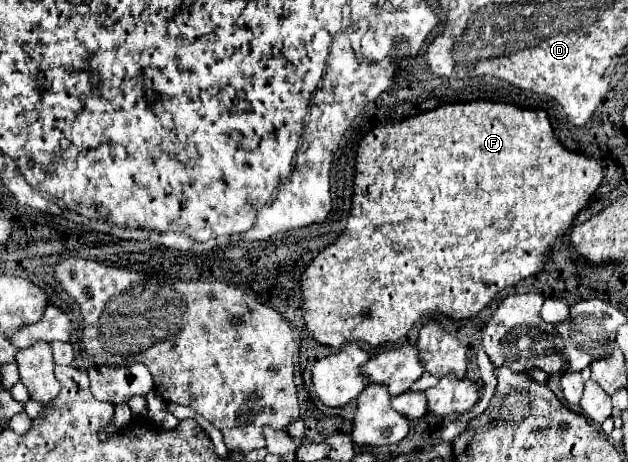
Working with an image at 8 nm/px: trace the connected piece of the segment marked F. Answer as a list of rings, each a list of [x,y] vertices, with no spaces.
[[[474,100],[460,104],[444,104],[420,116],[414,116],[404,122],[388,122],[370,130],[358,148],[356,156],[356,176],[354,176],[354,194],[352,194],[352,214],[348,218],[346,230],[340,238],[320,252],[308,270],[302,276],[302,294],[304,294],[304,318],[310,334],[324,346],[340,348],[348,342],[366,342],[370,346],[380,346],[384,342],[396,342],[406,336],[416,320],[430,312],[446,314],[454,320],[472,318],[482,312],[490,300],[504,288],[516,286],[518,282],[538,274],[546,260],[552,254],[556,242],[572,226],[578,212],[586,206],[590,196],[598,190],[604,178],[604,168],[590,156],[576,154],[566,150],[560,140],[554,136],[548,114],[544,110],[526,112],[526,108],[492,102],[492,100]]]

